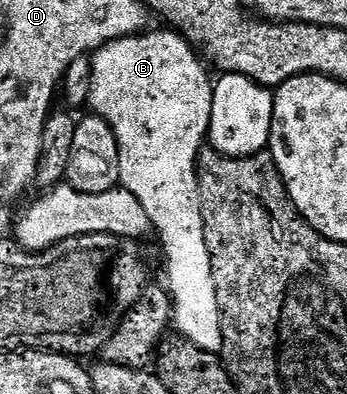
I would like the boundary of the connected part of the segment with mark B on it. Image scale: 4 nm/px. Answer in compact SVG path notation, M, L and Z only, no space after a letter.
M153 29L145 30L139 35L127 35L124 39L116 39L112 43L108 43L105 47L101 47L99 51L95 52L91 56L92 60L92 80L90 81L90 97L87 101L87 106L90 108L91 114L97 115L99 119L105 119L110 126L114 129L114 137L118 141L118 153L120 154L120 182L119 186L125 191L129 191L134 197L138 197L138 201L142 205L142 209L146 209L148 214L149 224L160 234L160 239L164 242L164 249L168 253L168 283L167 286L170 288L170 294L172 297L172 305L174 308L174 323L178 328L180 326L179 334L183 338L188 339L194 345L198 345L204 351L211 351L213 353L223 352L224 349L224 338L222 337L222 325L220 324L220 310L218 309L218 297L214 293L214 277L212 276L212 266L210 265L210 253L206 249L206 237L204 236L204 222L202 221L202 213L200 212L200 190L198 189L198 177L196 176L196 160L200 158L200 153L202 150L202 144L200 144L200 139L202 143L202 115L200 119L200 63L202 64L202 59L199 54L194 50L191 43L184 38L183 35L177 33L172 29L164 29L168 31L152 31Z

